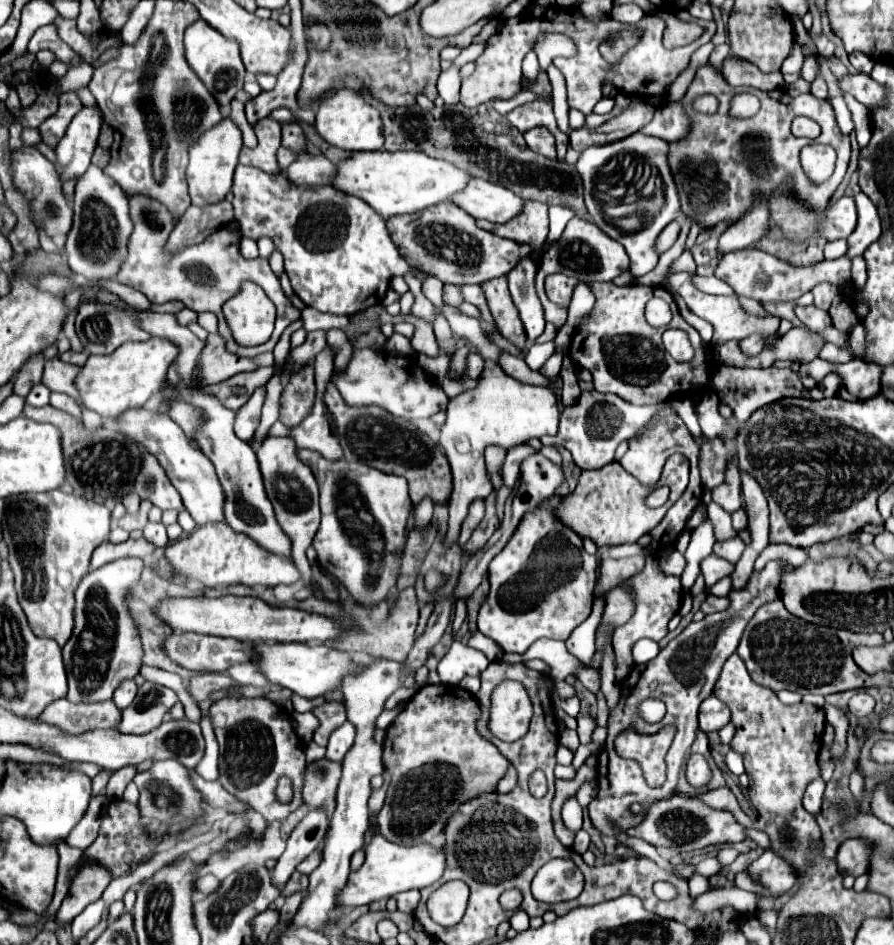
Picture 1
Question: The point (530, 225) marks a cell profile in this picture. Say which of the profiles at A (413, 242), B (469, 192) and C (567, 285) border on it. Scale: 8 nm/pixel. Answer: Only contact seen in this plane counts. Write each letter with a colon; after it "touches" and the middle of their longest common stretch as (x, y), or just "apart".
A: touches (502, 236)
B: touches (506, 221)
C: apart

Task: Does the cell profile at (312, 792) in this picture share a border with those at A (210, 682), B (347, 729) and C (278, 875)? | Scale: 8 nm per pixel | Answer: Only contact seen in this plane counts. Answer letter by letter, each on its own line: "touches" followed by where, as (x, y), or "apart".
A: apart
B: touches (332, 760)
C: touches (322, 806)

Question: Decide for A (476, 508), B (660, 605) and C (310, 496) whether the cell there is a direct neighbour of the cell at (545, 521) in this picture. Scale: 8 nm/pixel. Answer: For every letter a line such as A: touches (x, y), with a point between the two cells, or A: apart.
A: apart
B: apart
C: apart

